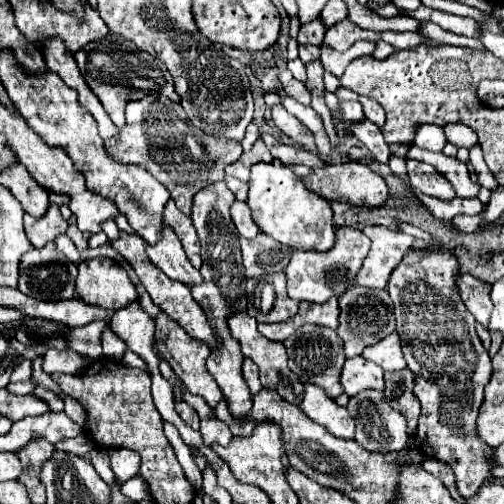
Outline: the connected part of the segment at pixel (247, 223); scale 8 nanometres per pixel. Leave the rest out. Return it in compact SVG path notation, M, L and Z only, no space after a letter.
M234 201L230 213L232 213L232 221L234 221L234 225L236 225L240 237L252 239L252 237L256 237L256 235L260 233L260 229L258 229L258 227L254 225L254 221L252 221L252 215L250 215L250 209L248 209L246 203Z

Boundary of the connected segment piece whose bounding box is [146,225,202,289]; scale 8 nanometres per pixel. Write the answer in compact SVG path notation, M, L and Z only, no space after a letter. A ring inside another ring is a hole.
M164 225L164 237L158 245L146 249L150 261L160 269L164 271L170 279L174 281L180 281L184 283L186 287L194 287L194 285L200 285L202 283L202 277L200 273L190 265L184 249L182 249L182 243L178 241L178 237L174 235L174 231L170 227Z

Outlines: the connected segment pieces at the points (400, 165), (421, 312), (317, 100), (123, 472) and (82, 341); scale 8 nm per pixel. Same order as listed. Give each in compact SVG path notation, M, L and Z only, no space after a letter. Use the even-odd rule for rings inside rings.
M392 155L390 161L388 161L388 167L392 169L394 175L402 177L406 189L410 189L410 181L408 181L408 175L406 175L406 163L404 163L404 157L396 157L396 155Z
M438 247L438 249L410 251L402 259L402 265L398 265L398 269L394 269L394 273L390 275L388 293L390 299L394 301L396 333L402 339L402 351L408 361L408 369L416 375L414 395L422 405L422 415L416 429L416 447L422 455L440 459L446 465L450 465L456 475L458 493L462 497L472 497L474 493L478 493L484 481L494 479L490 469L496 467L494 461L486 461L486 457L490 457L494 449L488 447L476 433L476 417L482 403L484 387L492 375L492 365L488 351L482 347L482 341L476 335L474 329L476 321L458 295L456 287L458 275L460 275L458 259L448 249Z
M320 61L306 65L306 69L308 69L306 87L312 93L312 109L322 117L324 129L326 129L326 133L330 137L332 147L334 147L336 145L336 129L334 129L334 121L332 121L332 111L326 107L326 101L324 101L324 95L326 95L326 89L324 89L324 69L322 69Z
M112 449L110 451L110 467L114 469L116 481L122 487L130 477L134 477L138 473L140 457L128 449Z
M98 320L84 327L76 327L76 329L70 329L70 337L66 337L66 343L70 345L70 349L90 357L92 359L98 359L103 357L101 335L102 331L106 328L106 321Z

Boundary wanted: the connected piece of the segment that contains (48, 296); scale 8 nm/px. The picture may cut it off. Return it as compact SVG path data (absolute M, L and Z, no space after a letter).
M50 241L50 245L44 245L42 249L34 247L22 255L18 289L34 299L42 299L42 301L70 299L74 297L74 279L76 279L76 265L62 251L58 251L54 241Z

